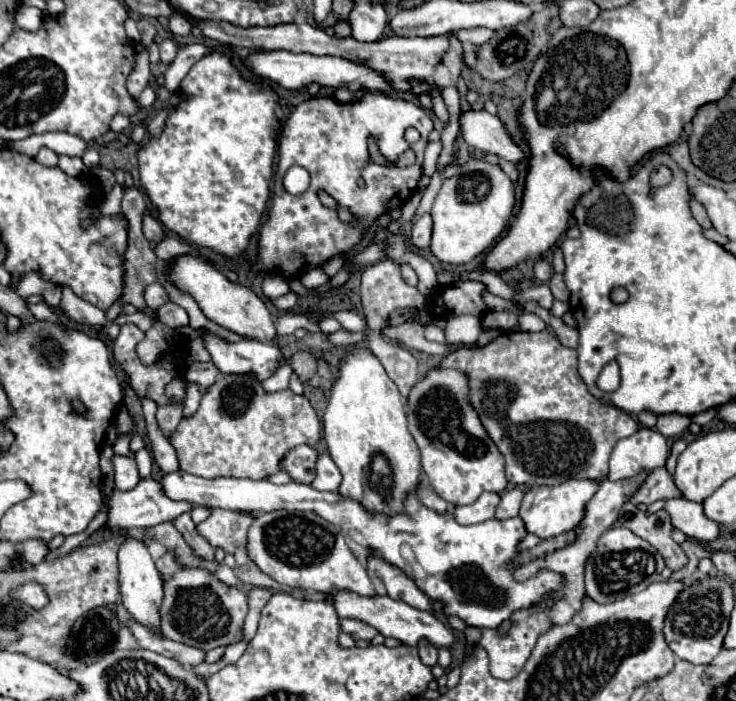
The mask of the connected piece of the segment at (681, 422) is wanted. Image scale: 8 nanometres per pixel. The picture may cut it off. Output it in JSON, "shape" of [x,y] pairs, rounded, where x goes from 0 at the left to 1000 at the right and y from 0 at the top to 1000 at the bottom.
{"shape":[[[910,589],[910,592],[902,592],[902,595],[894,595],[894,603],[891,603],[891,612],[902,621],[902,623],[921,623],[927,621],[938,606],[938,598],[929,595],[929,592],[921,592],[921,589]]]}

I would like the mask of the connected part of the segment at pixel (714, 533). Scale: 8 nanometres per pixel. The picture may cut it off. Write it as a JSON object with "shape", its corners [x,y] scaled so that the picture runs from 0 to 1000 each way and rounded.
{"shape":[[[918,709],[918,712],[908,712],[902,726],[910,732],[913,749],[924,755],[932,766],[946,769],[951,775],[965,775],[976,766],[978,757],[976,746],[965,743],[957,735],[951,718],[940,718],[927,709]]]}

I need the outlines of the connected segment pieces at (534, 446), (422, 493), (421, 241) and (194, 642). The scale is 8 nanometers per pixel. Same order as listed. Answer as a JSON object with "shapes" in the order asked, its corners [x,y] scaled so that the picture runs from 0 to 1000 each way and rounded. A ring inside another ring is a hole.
{"shapes":[[[[747,469],[731,475],[682,475],[658,495],[620,498],[606,506],[598,521],[639,535],[639,572],[663,621],[685,649],[688,680],[698,692],[761,692],[777,680],[818,686],[826,678],[826,655],[834,635],[870,612],[859,592],[802,563],[796,546],[785,535],[783,501],[766,495]]],[[[579,689],[571,692],[568,709],[571,709],[571,715],[576,715],[576,720],[582,720],[582,726],[592,726],[592,732],[606,732],[609,729],[609,718]]],[[[573,307],[563,321],[560,321],[560,338],[557,347],[563,355],[579,355],[584,350],[584,332],[587,332],[587,312],[584,307]]],[[[231,789],[217,795],[212,809],[217,817],[231,823],[231,829],[223,835],[223,860],[217,869],[223,909],[274,929],[329,914],[329,889],[337,874],[337,854],[329,840],[307,837],[277,812],[247,812],[239,806]]]]}

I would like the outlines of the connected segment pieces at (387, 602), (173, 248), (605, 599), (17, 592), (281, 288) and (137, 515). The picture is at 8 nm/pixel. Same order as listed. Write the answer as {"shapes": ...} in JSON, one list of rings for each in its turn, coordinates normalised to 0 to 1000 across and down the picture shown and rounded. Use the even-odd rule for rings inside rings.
{"shapes":[[[[462,843],[462,846],[446,846],[446,852],[451,854],[451,863],[459,874],[462,883],[486,883],[495,886],[505,894],[511,894],[522,909],[535,909],[543,912],[552,920],[568,920],[568,914],[576,909],[582,912],[587,920],[592,923],[611,923],[617,909],[609,892],[603,892],[601,886],[595,886],[587,874],[582,872],[571,872],[563,869],[546,857],[535,857],[527,849],[511,849],[511,852],[484,852],[484,846],[473,846],[473,843]]],[[[223,335],[223,341],[212,347],[212,355],[209,358],[212,358],[215,369],[220,369],[220,372],[228,375],[236,367],[242,367],[245,361],[261,361],[264,355],[255,347],[250,347],[242,338],[236,338],[236,335]]],[[[832,752],[815,766],[810,789],[796,803],[796,849],[821,863],[842,857],[897,829],[902,809],[902,797],[880,772],[870,769],[851,752]]],[[[35,832],[35,835],[24,837],[24,840],[19,840],[16,852],[30,854],[33,860],[43,863],[46,869],[54,869],[54,866],[60,866],[65,860],[65,852],[63,852],[60,840],[52,832]]],[[[367,389],[367,392],[359,395],[356,415],[359,415],[359,421],[361,421],[364,427],[372,429],[372,427],[389,421],[389,418],[394,415],[394,409],[391,409],[391,401],[389,401],[383,392],[378,392],[378,389]]],[[[190,683],[190,689],[177,698],[177,700],[163,700],[155,698],[149,712],[144,715],[147,723],[147,738],[144,746],[139,749],[139,755],[149,755],[149,757],[174,757],[174,755],[198,755],[223,743],[234,743],[236,738],[242,738],[250,729],[258,729],[261,720],[253,715],[234,715],[220,703],[220,695],[215,686],[209,683]]]]}

